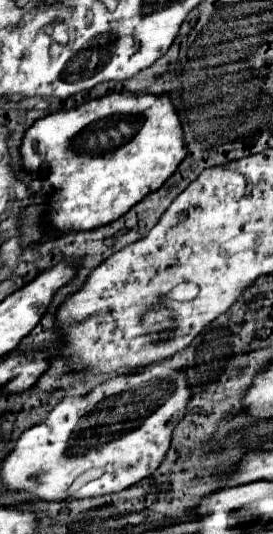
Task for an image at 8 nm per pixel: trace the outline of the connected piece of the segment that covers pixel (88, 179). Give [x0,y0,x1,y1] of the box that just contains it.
[22,93,186,229]

